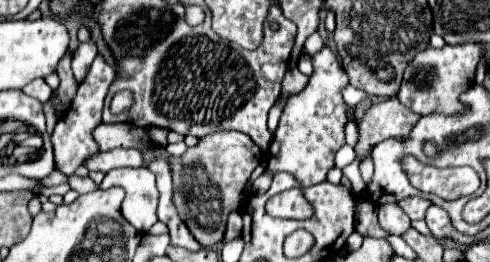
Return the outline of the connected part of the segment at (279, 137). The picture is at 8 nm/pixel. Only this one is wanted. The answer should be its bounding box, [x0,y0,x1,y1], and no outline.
[252,46,349,194]

